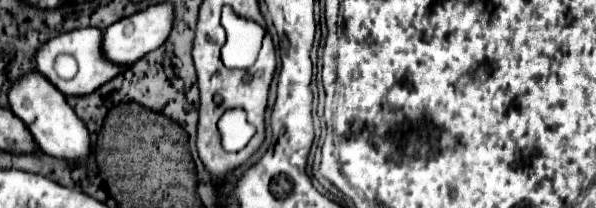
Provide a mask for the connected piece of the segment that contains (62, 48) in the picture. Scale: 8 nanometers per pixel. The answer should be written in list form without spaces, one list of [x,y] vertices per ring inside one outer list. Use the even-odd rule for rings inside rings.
[[[82,28],[82,30],[72,30],[68,34],[60,34],[56,36],[54,40],[46,42],[38,52],[36,52],[36,64],[38,64],[38,72],[44,74],[62,94],[74,94],[74,96],[80,96],[80,94],[90,94],[94,92],[96,88],[100,88],[104,82],[112,80],[114,76],[118,76],[122,70],[126,70],[124,64],[114,64],[110,62],[104,52],[102,52],[102,32],[98,28]],[[60,54],[70,54],[76,58],[76,64],[78,64],[78,72],[72,80],[64,80],[56,74],[54,70],[54,62]]]

